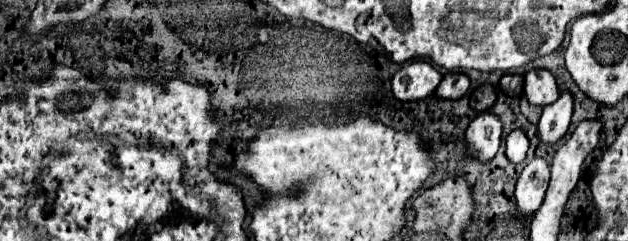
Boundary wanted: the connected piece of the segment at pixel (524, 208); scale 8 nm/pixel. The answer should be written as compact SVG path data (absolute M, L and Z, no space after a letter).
M533 158L529 164L525 164L515 190L519 214L533 216L539 210L547 184L549 184L549 164L543 158Z

